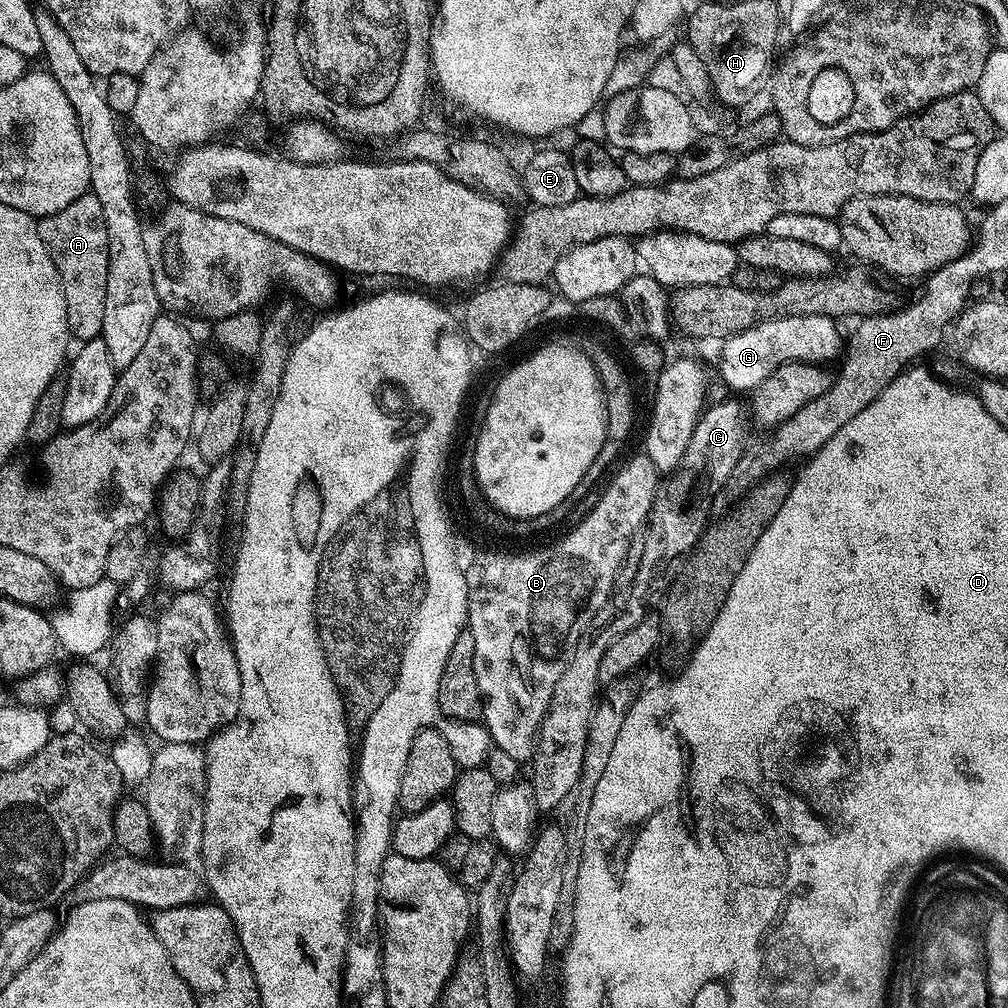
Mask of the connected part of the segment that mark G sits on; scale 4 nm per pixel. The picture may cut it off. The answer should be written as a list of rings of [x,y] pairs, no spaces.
[[[778,316],[775,320],[763,320],[752,328],[734,333],[719,345],[720,348],[720,376],[733,388],[733,393],[751,393],[760,387],[761,382],[770,378],[774,370],[783,364],[791,364],[793,360],[802,360],[806,364],[820,364],[832,360],[842,352],[842,340],[840,344],[840,332],[836,329],[837,321],[831,316]]]

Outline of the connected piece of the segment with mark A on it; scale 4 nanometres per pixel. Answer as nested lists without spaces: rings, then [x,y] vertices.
[[[91,194],[74,198],[66,210],[39,217],[38,234],[60,275],[69,333],[80,342],[97,339],[103,330],[108,264],[107,226],[101,203]]]

